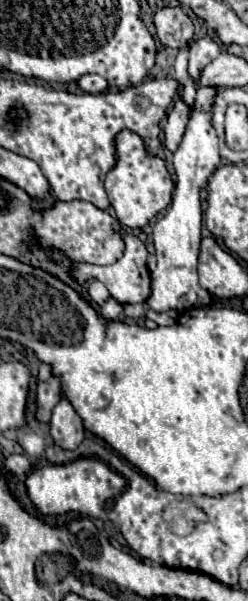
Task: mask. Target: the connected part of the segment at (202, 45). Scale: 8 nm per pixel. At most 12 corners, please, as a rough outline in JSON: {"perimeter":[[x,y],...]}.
{"perimeter":[[210,37],[190,45],[188,75],[198,79],[202,69],[222,51]]}

